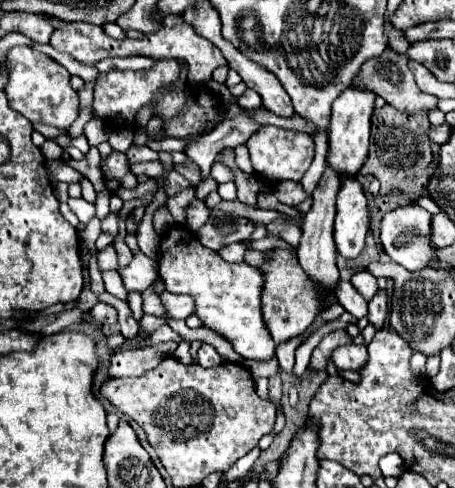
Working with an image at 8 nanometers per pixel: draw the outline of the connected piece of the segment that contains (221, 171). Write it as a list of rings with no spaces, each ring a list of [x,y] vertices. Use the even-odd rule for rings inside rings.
[[[213,163],[213,167],[211,167],[211,177],[215,177],[215,181],[219,181],[219,183],[227,183],[227,181],[233,179],[231,171],[229,171],[223,163]]]

